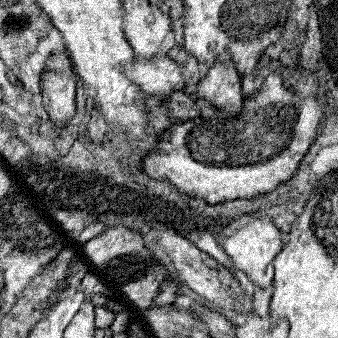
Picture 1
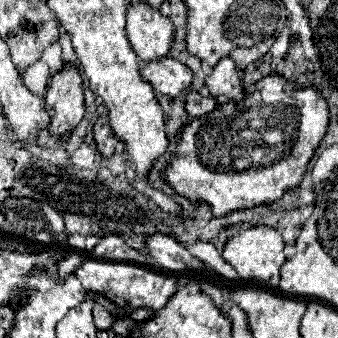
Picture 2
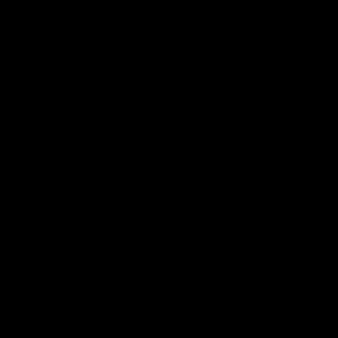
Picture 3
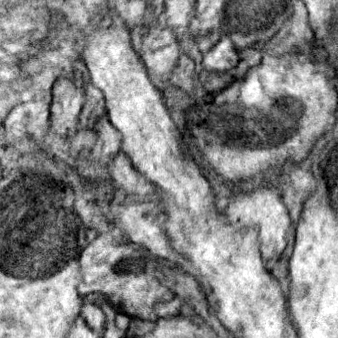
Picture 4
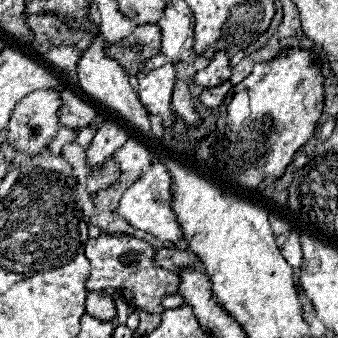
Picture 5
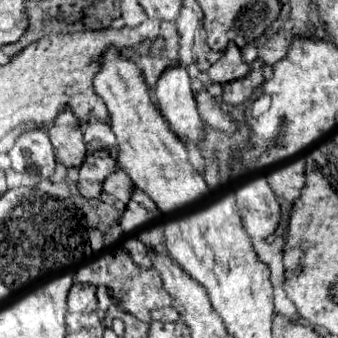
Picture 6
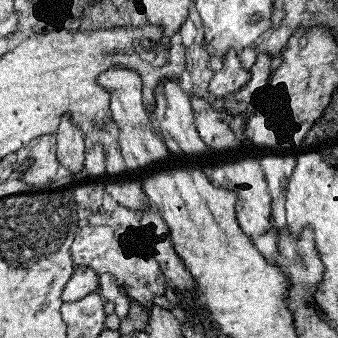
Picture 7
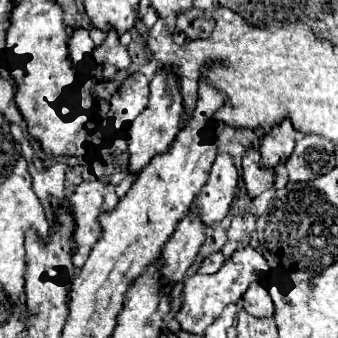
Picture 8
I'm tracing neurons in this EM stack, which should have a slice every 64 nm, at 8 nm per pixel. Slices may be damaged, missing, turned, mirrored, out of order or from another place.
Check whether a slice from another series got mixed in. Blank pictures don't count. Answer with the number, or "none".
none

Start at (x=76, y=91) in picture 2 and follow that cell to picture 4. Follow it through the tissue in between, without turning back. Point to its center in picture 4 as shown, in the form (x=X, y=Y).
(x=67, y=100)

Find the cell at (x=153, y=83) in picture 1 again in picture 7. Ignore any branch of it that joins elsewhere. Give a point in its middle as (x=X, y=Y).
(x=219, y=137)

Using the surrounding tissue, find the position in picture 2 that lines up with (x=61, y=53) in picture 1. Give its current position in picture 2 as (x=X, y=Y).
(x=70, y=56)

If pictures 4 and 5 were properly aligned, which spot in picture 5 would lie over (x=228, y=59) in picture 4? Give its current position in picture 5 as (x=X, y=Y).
(x=220, y=77)

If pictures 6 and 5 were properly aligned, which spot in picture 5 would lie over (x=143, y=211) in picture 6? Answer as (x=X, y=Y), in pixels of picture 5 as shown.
(x=148, y=181)

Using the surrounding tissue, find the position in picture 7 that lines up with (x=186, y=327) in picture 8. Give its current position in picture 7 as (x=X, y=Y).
(x=151, y=307)

